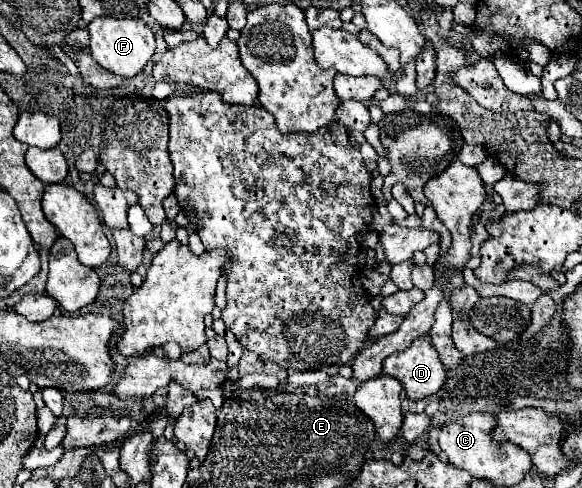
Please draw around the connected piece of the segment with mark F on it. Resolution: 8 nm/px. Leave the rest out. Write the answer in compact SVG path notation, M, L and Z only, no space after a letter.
M110 16L94 18L88 24L88 32L90 32L90 48L92 48L94 60L102 68L106 68L122 78L132 78L136 74L140 74L144 70L144 66L150 62L154 48L156 48L156 38L154 38L150 26L140 18L130 18L130 20L118 20L118 18L110 18Z

